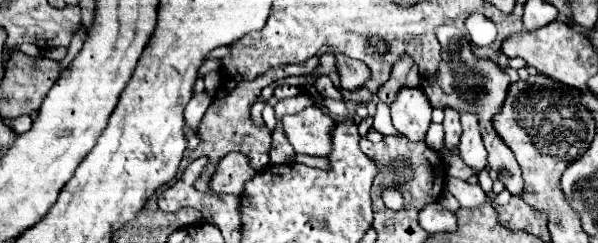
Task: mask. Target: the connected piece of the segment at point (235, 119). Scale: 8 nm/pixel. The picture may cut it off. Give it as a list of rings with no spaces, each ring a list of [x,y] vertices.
[[[258,76],[252,84],[250,84],[250,80],[240,80],[240,84],[238,82],[232,84],[232,80],[230,80],[216,90],[214,100],[208,106],[208,112],[204,114],[204,118],[198,126],[200,144],[194,150],[186,150],[186,156],[208,156],[208,166],[204,168],[202,176],[194,182],[196,190],[208,192],[208,182],[210,182],[210,176],[212,176],[214,168],[230,152],[244,154],[250,160],[252,168],[264,168],[270,162],[270,156],[268,156],[268,152],[270,152],[270,130],[268,128],[256,128],[252,124],[252,118],[250,118],[250,104],[256,102],[256,98],[260,96],[258,92],[264,86],[266,84]]]

